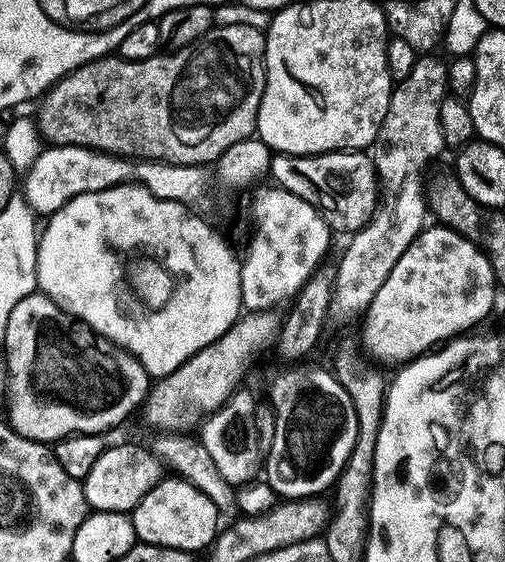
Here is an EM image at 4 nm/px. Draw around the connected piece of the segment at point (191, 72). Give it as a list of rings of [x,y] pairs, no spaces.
[[[230,24],[229,26],[213,25],[199,38],[186,48],[175,52],[161,52],[146,60],[126,60],[119,56],[105,56],[87,62],[70,71],[65,78],[59,78],[49,89],[47,94],[39,99],[40,111],[34,114],[36,129],[45,143],[53,146],[85,146],[88,150],[100,150],[103,154],[119,154],[121,158],[133,160],[147,160],[149,162],[169,162],[175,166],[207,167],[220,161],[226,148],[234,148],[242,140],[253,137],[256,133],[256,117],[258,104],[262,100],[264,91],[264,53],[266,44],[265,31],[258,28],[246,28],[246,24]]]

